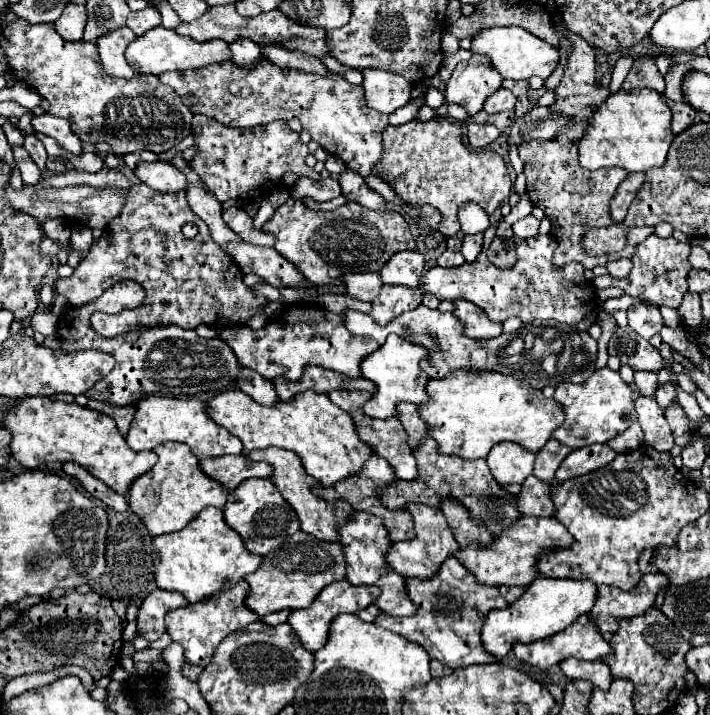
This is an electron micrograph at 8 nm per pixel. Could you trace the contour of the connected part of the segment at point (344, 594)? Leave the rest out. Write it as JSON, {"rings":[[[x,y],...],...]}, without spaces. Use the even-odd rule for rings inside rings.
{"rings":[[[334,581],[330,585],[326,585],[318,597],[312,601],[312,605],[308,609],[292,609],[290,617],[288,617],[288,623],[292,625],[294,633],[298,635],[300,643],[304,649],[308,649],[310,653],[318,651],[324,641],[328,639],[328,625],[332,621],[332,617],[340,615],[340,613],[356,613],[364,607],[368,607],[370,603],[374,603],[374,599],[380,595],[380,589],[376,589],[374,585],[348,585],[348,581]]]}

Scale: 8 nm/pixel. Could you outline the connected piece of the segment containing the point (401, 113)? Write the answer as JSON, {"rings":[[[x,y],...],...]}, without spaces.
{"rings":[[[412,99],[406,107],[398,109],[396,113],[390,113],[388,115],[388,123],[394,125],[394,127],[398,127],[398,125],[404,125],[404,123],[416,119],[416,111],[418,111],[420,105],[424,105],[424,99]]]}

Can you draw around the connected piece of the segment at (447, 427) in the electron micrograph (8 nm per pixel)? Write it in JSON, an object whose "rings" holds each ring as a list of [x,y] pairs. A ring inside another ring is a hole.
{"rings":[[[456,373],[446,379],[428,379],[428,401],[418,405],[422,421],[428,425],[428,435],[438,443],[438,451],[464,459],[486,457],[488,451],[500,441],[514,441],[530,451],[540,451],[552,437],[552,431],[564,421],[564,411],[554,399],[546,399],[538,389],[502,373]]]}

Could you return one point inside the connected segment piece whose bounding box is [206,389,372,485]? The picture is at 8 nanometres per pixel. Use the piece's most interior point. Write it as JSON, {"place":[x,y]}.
{"place":[309,424]}

